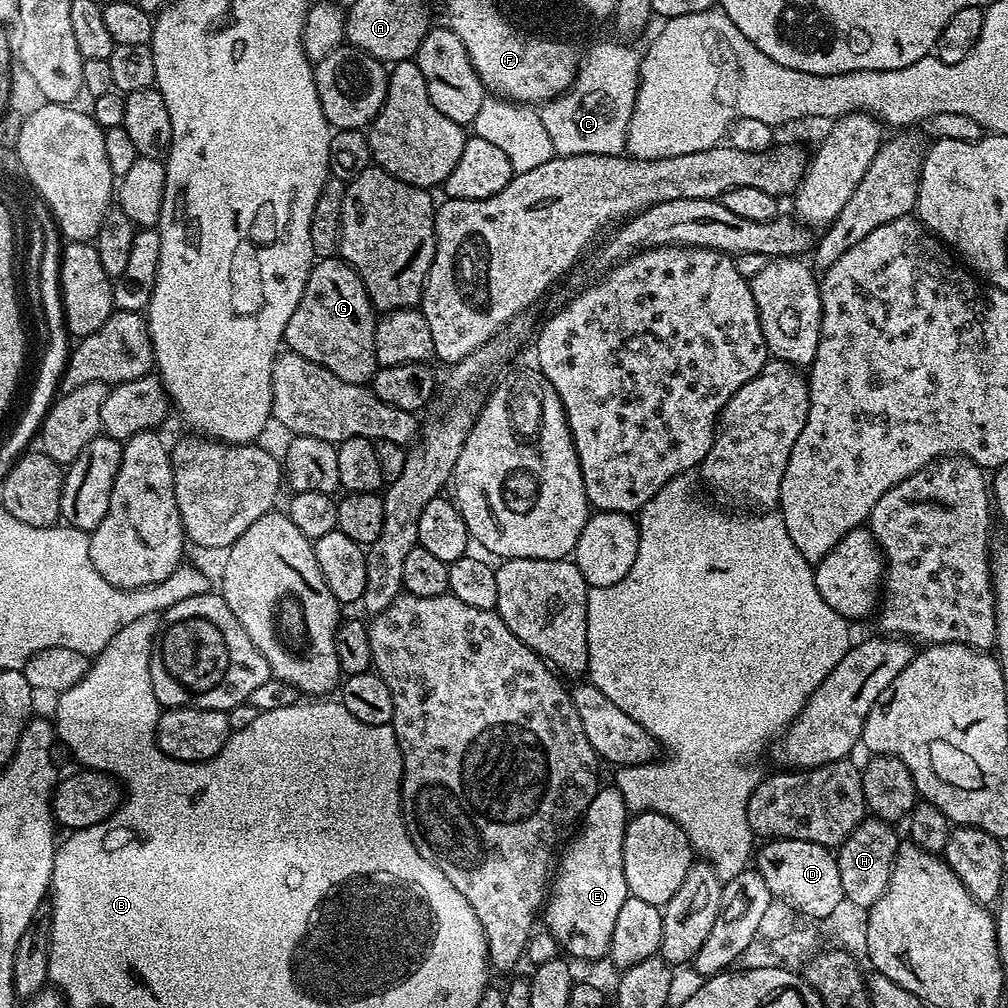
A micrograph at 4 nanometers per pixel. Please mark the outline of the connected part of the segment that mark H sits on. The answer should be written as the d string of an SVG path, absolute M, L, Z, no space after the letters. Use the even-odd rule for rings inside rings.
M865 818L840 845L836 861L838 874L842 874L845 900L870 909L874 902L878 902L878 898L882 898L890 882L896 852L902 843L901 837L896 837L896 832L892 828L895 827L889 821Z

